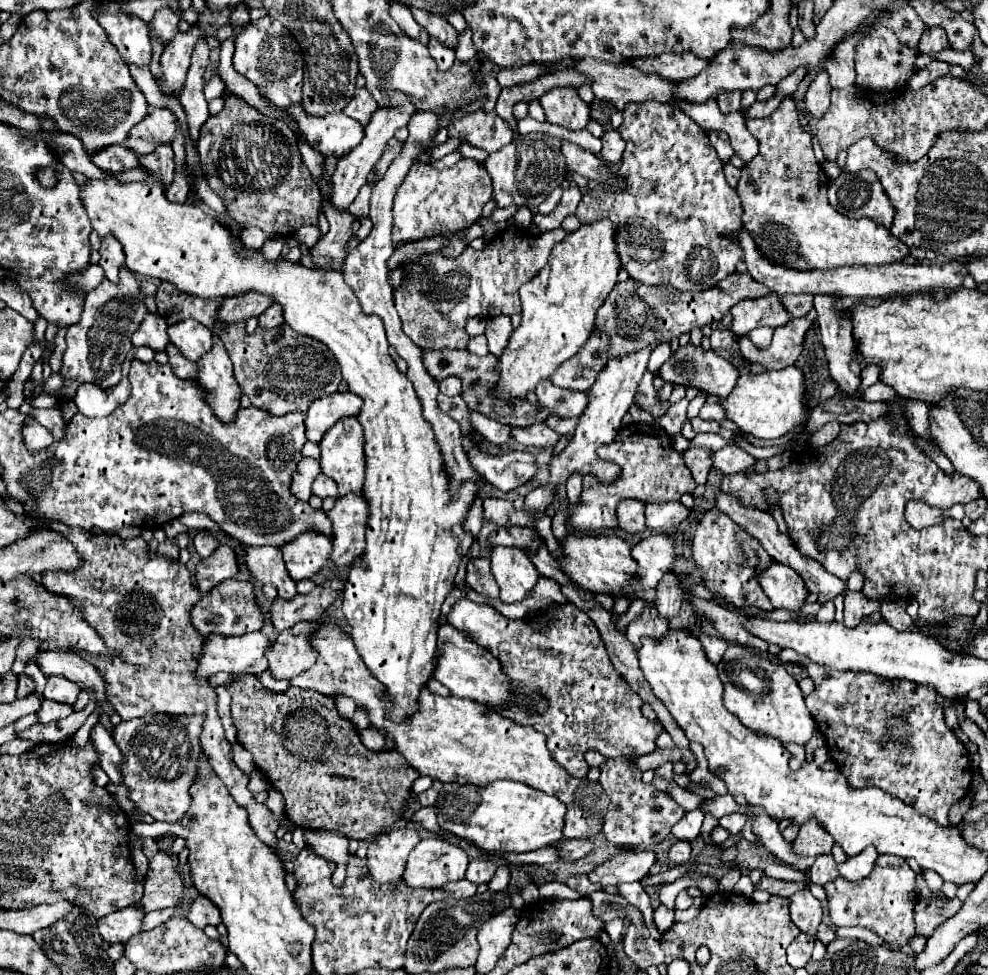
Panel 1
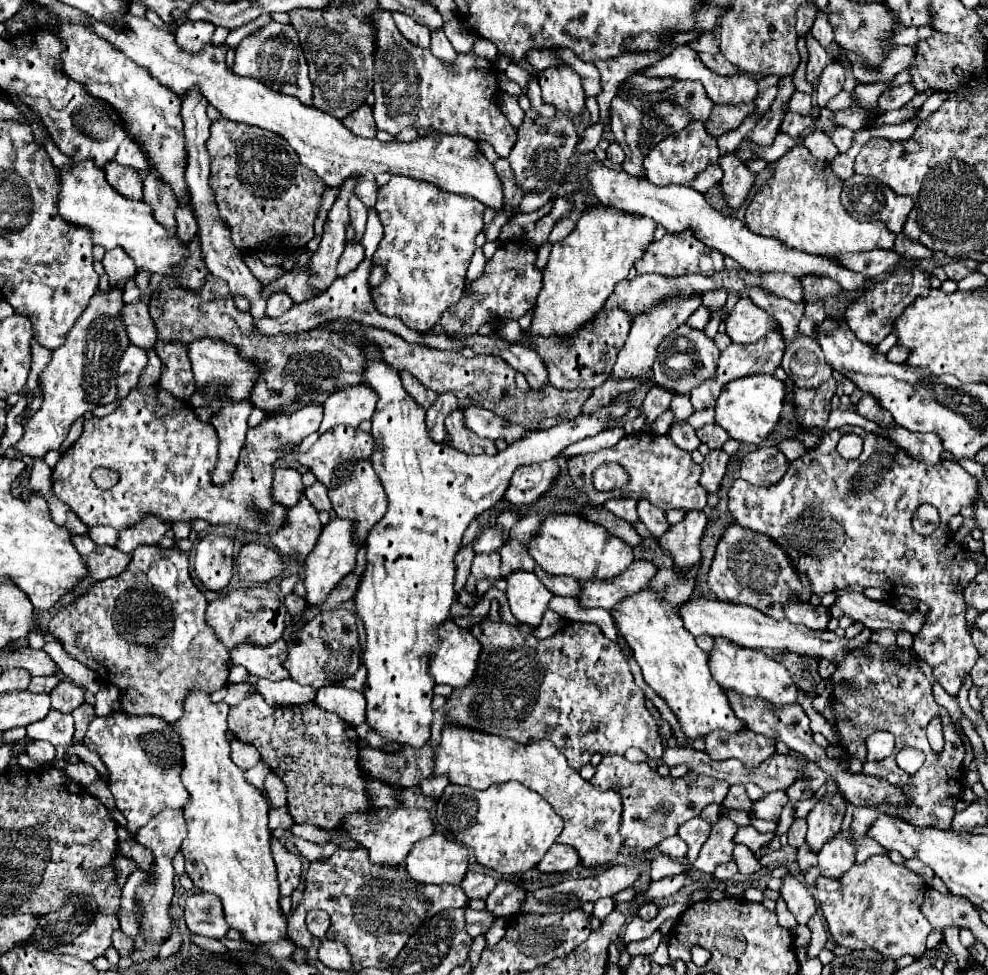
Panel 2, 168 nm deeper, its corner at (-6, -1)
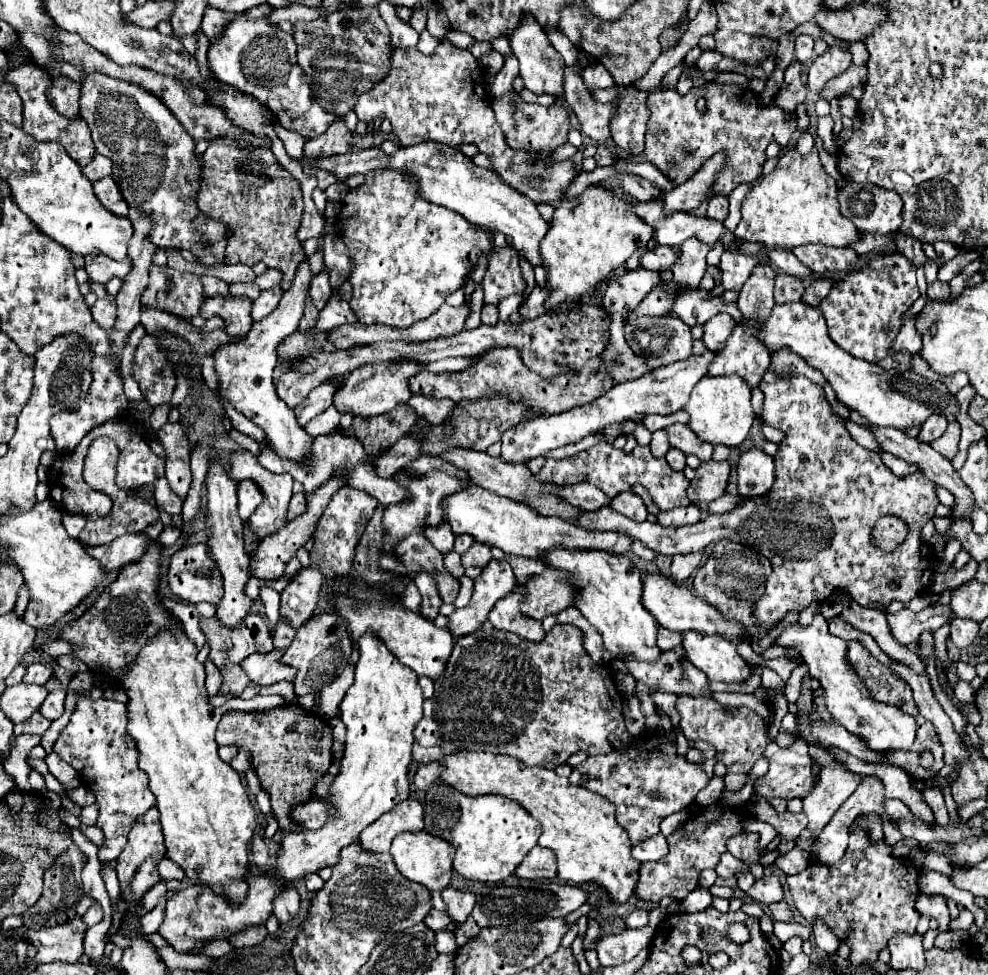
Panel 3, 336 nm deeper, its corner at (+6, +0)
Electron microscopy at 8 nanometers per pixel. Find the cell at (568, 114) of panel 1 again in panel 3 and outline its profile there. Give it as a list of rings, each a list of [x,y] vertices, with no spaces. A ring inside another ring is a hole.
[[[525,14],[525,18],[521,18],[521,26],[517,26],[517,30],[513,30],[513,34],[509,34],[509,44],[511,44],[513,56],[519,60],[519,76],[523,78],[527,90],[531,90],[535,94],[553,94],[553,96],[563,94],[565,62],[563,62],[561,54],[549,44],[543,28],[533,18],[533,14]]]

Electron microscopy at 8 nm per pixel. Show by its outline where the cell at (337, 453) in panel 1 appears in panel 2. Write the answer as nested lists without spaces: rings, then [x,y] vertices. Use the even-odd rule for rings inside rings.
[[[363,459],[361,463],[351,463],[347,469],[337,471],[337,487],[329,491],[329,499],[333,503],[333,509],[337,517],[341,519],[353,519],[357,521],[357,531],[355,531],[355,543],[363,545],[367,531],[385,515],[387,511],[387,497],[385,491],[381,491],[381,483],[377,483],[377,475],[373,471],[373,465],[369,459]],[[351,469],[351,473],[349,473]]]

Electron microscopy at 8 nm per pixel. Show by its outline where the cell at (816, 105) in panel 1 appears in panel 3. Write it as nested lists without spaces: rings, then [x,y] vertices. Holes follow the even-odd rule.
[[[845,40],[829,46],[829,50],[817,56],[809,66],[809,82],[807,88],[811,94],[819,94],[827,80],[843,74],[851,66],[851,52]]]

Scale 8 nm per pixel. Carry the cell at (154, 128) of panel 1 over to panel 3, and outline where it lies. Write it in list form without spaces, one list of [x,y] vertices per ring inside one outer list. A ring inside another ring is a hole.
[[[97,154],[97,156],[83,168],[83,174],[85,174],[85,178],[89,178],[91,182],[97,182],[97,180],[101,180],[101,178],[105,178],[105,176],[111,174],[111,160]]]

